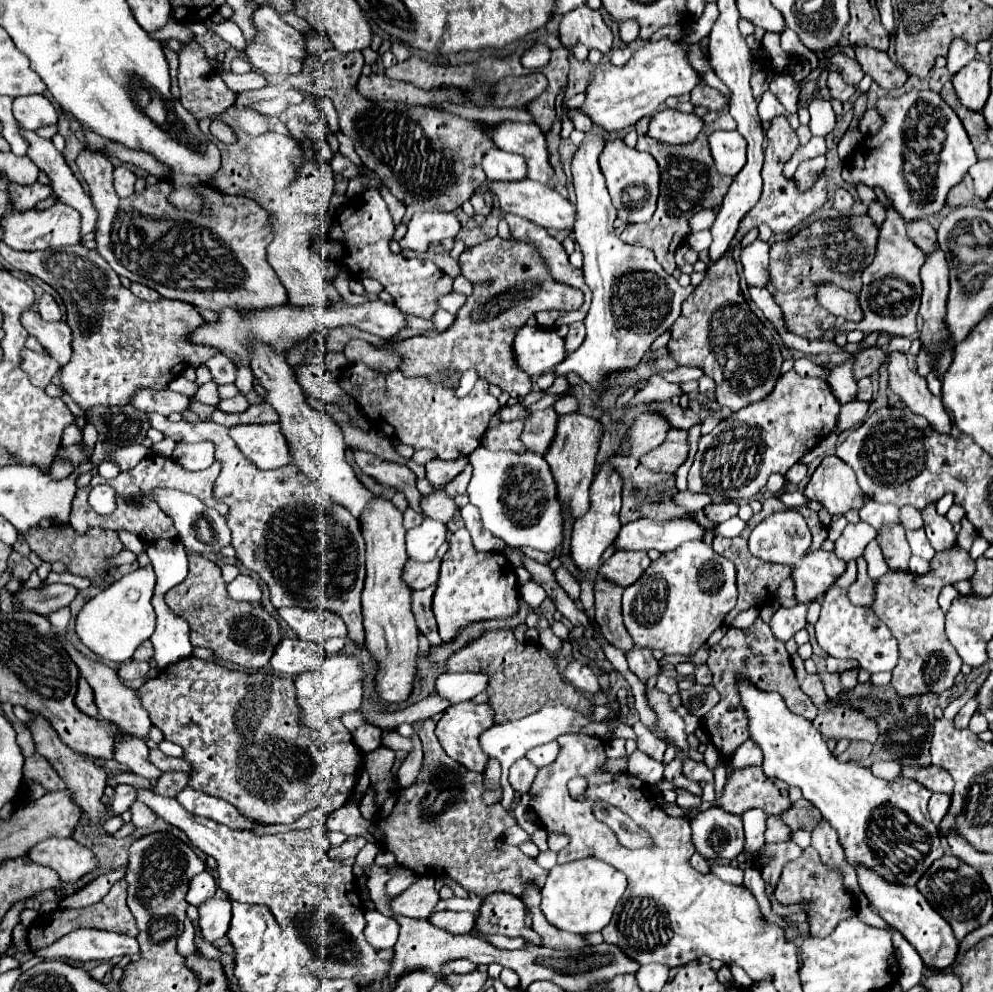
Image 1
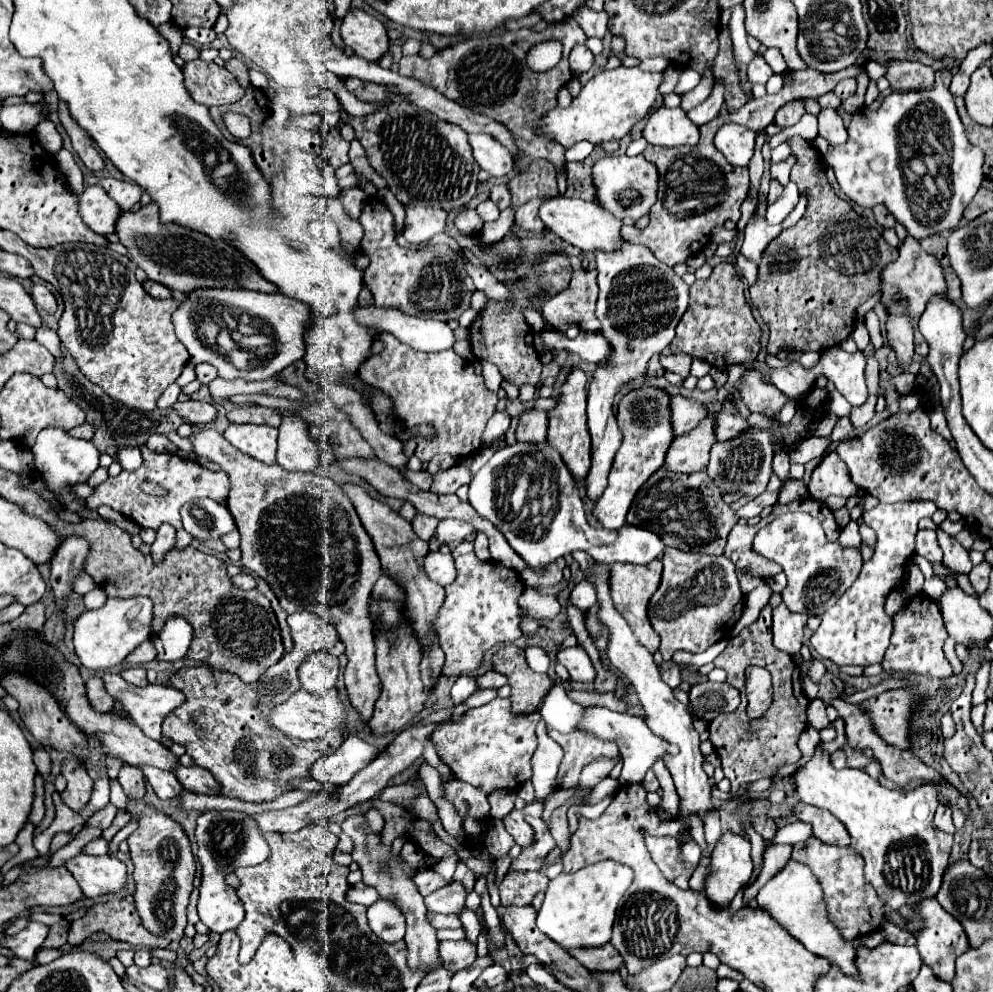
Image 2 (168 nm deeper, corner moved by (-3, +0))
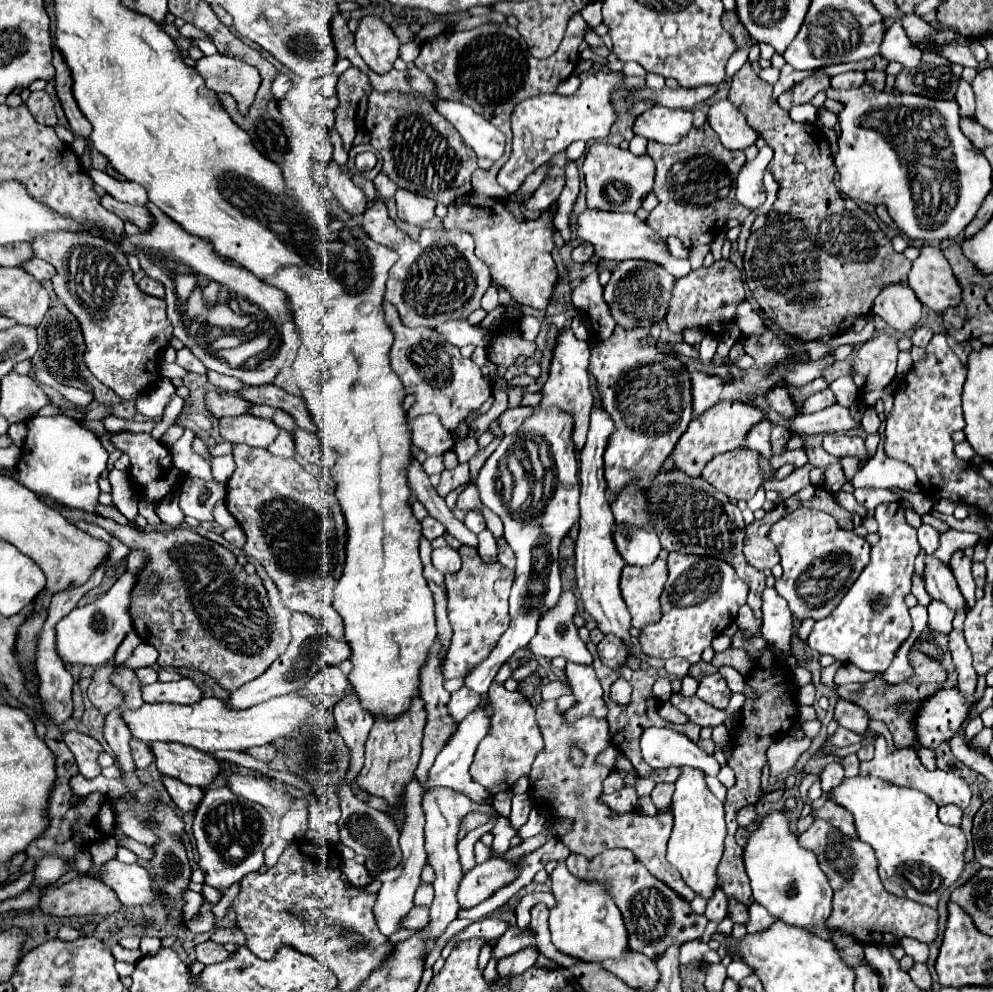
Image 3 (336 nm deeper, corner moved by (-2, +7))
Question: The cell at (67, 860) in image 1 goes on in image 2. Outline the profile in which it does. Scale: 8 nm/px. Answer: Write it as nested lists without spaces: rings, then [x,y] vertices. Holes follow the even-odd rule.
[[[76,855],[66,863],[66,869],[74,875],[86,897],[104,897],[120,893],[128,881],[126,865],[110,855],[92,857]]]

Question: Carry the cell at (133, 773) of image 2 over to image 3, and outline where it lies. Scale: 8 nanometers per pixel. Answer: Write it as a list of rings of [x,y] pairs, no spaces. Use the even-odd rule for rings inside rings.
[[[135,738],[131,740],[131,754],[133,754],[133,762],[137,768],[147,768],[153,762],[149,746],[141,740],[135,740]]]

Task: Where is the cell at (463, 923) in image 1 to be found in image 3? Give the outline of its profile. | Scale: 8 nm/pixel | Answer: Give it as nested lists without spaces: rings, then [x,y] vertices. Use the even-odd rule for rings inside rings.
[[[413,906],[407,914],[407,920],[403,920],[403,928],[423,928],[431,922],[429,906]]]

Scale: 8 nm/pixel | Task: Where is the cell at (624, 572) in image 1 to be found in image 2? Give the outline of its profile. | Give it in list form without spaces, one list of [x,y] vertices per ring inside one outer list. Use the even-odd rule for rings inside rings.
[[[656,559],[648,565],[630,565],[630,563],[612,563],[610,565],[610,591],[612,591],[612,601],[616,611],[620,611],[620,615],[628,621],[628,625],[632,627],[634,635],[638,637],[638,641],[650,651],[654,653],[658,649],[660,637],[656,635],[656,631],[652,629],[652,625],[648,623],[648,603],[652,599],[652,595],[656,593],[656,587],[660,585],[660,575],[662,575],[662,563]]]

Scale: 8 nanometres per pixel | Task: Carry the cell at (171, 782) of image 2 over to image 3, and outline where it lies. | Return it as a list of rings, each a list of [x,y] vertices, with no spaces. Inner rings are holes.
[[[161,776],[161,782],[163,786],[167,788],[171,800],[177,804],[177,808],[181,812],[191,812],[203,798],[203,792],[195,786],[189,786],[189,784],[183,784],[181,780],[177,778],[171,778],[171,776]]]

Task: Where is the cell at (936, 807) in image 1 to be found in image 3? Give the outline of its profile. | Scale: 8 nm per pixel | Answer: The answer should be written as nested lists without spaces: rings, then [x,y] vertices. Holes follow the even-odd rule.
[[[951,804],[939,808],[939,820],[941,820],[943,824],[959,826],[959,824],[961,824],[961,814],[963,814],[963,812],[961,812],[957,806],[951,806]]]

